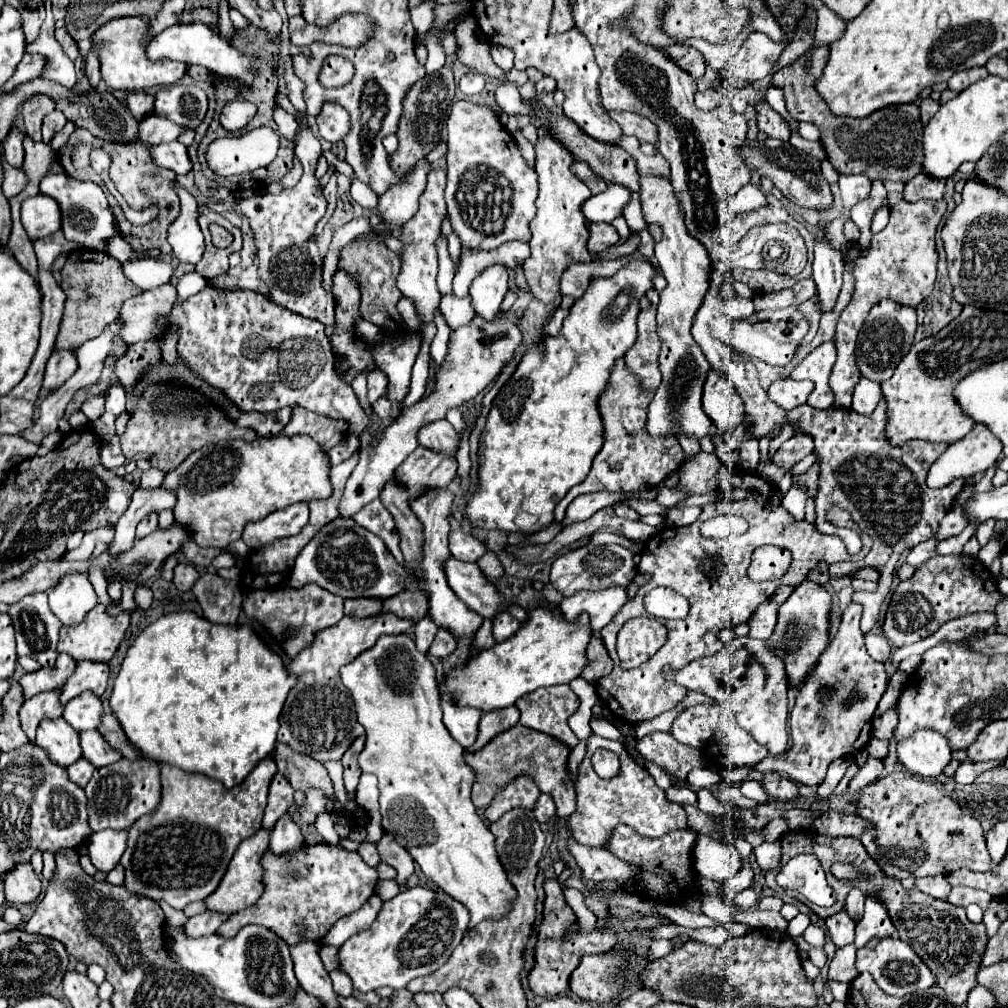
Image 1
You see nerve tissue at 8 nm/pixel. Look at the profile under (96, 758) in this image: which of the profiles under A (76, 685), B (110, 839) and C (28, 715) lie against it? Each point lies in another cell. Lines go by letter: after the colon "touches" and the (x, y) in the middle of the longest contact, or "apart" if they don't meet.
A: apart
B: apart
C: apart

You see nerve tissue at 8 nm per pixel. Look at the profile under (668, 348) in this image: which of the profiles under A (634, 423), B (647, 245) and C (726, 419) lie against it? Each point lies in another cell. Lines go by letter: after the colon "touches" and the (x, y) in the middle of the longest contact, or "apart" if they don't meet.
A: touches (646, 421)
B: touches (656, 259)
C: touches (701, 401)

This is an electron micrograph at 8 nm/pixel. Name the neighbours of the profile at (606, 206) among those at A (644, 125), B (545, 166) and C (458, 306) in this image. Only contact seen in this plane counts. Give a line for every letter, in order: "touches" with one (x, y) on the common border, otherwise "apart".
A: apart
B: touches (582, 211)
C: apart

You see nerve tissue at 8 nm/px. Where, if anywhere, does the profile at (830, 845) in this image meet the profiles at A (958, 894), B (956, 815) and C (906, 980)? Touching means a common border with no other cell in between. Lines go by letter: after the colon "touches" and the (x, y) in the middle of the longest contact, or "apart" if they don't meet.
A: touches (953, 904)
B: touches (876, 862)
C: touches (920, 958)

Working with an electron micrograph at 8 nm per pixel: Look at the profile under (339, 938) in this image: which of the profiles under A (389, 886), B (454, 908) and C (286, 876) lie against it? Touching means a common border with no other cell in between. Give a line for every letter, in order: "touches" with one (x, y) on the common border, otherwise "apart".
A: touches (379, 896)
B: touches (363, 930)
C: touches (345, 916)

